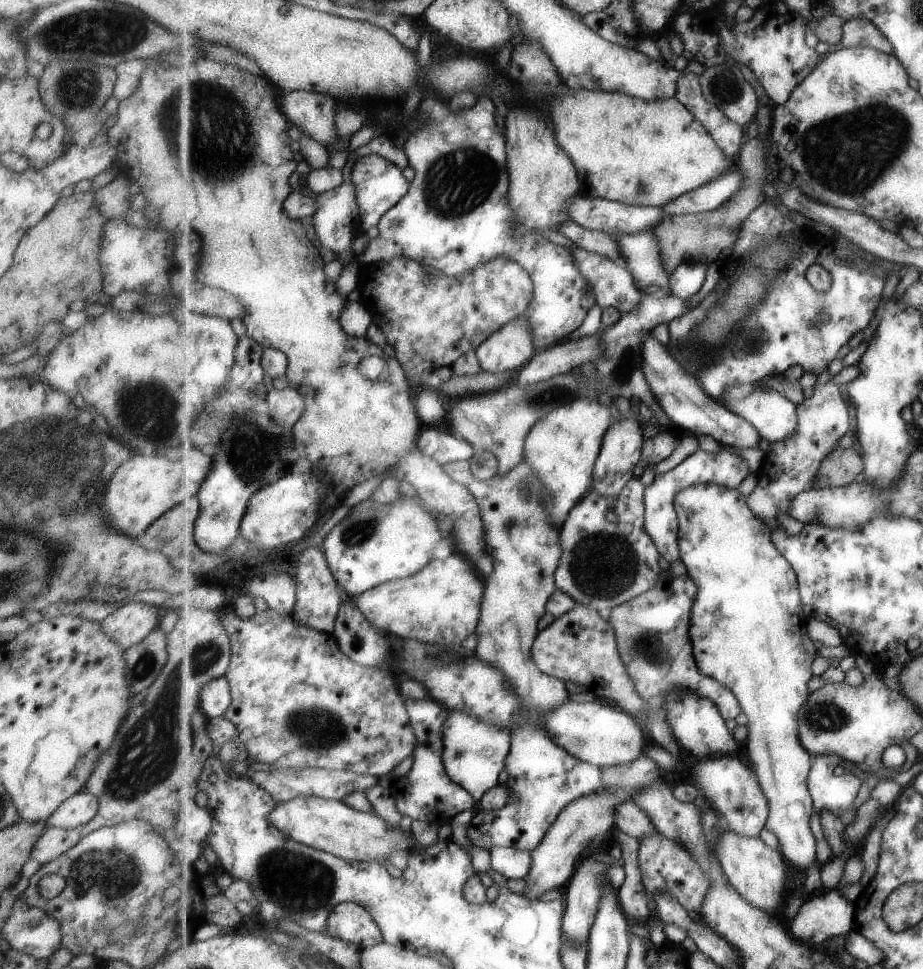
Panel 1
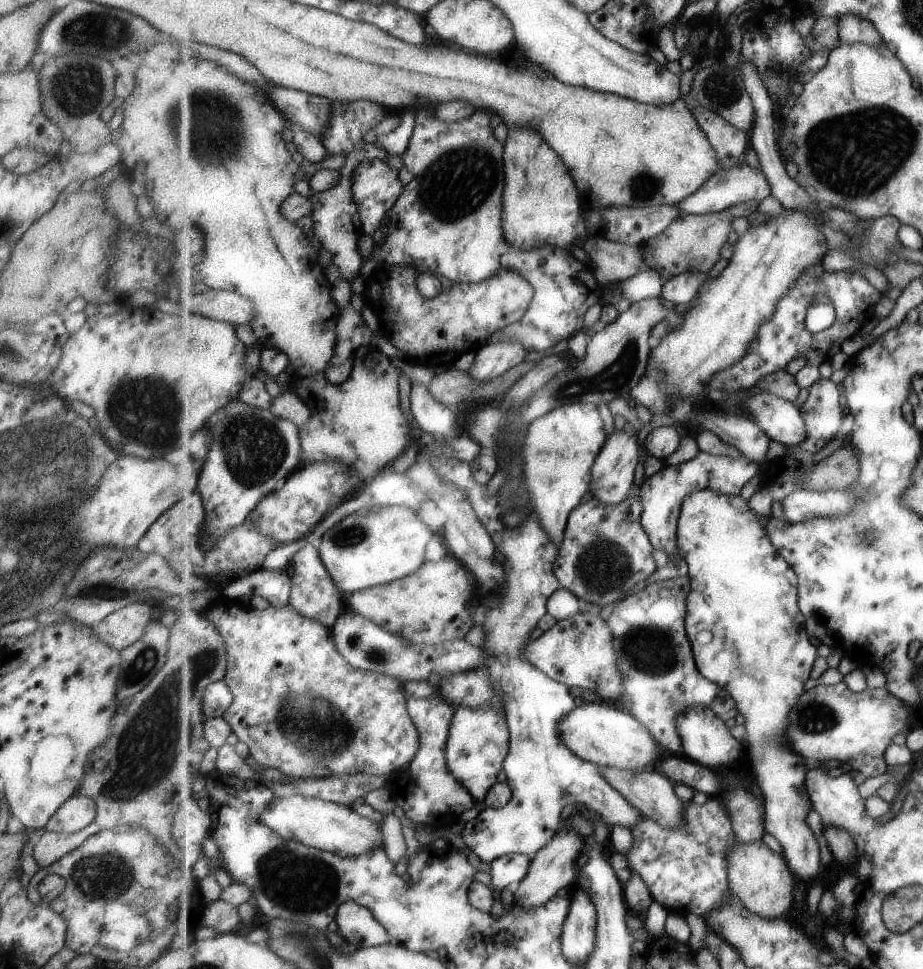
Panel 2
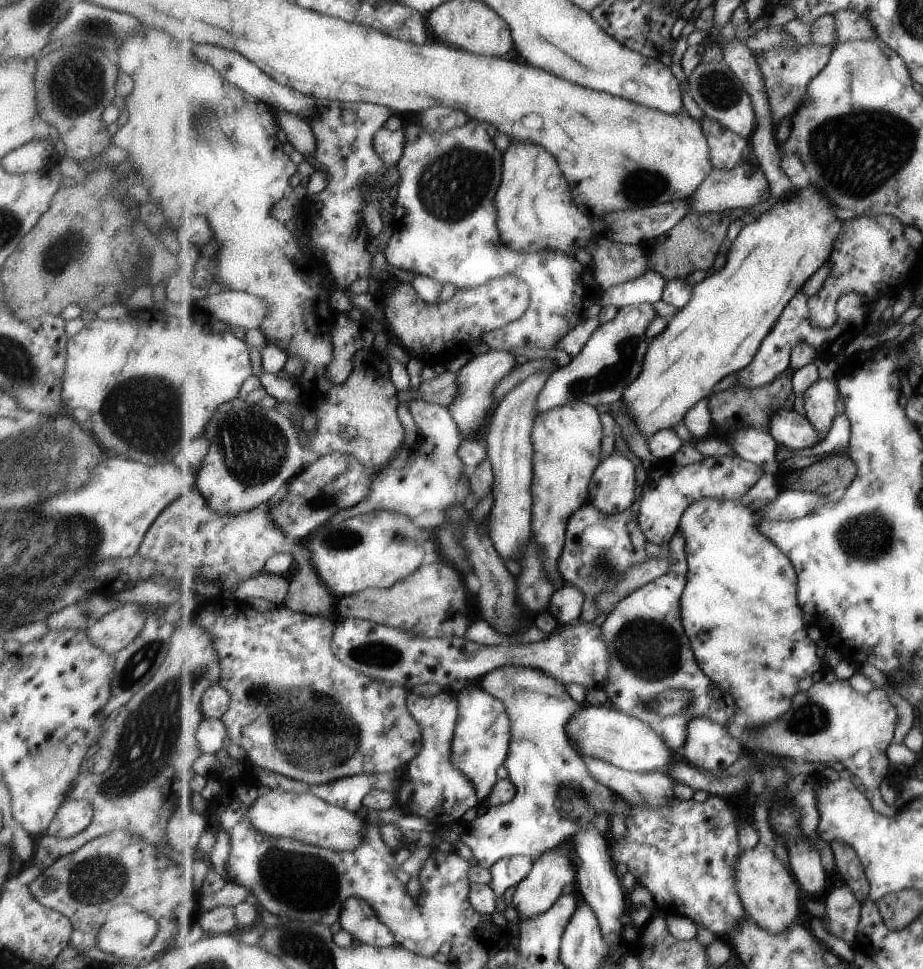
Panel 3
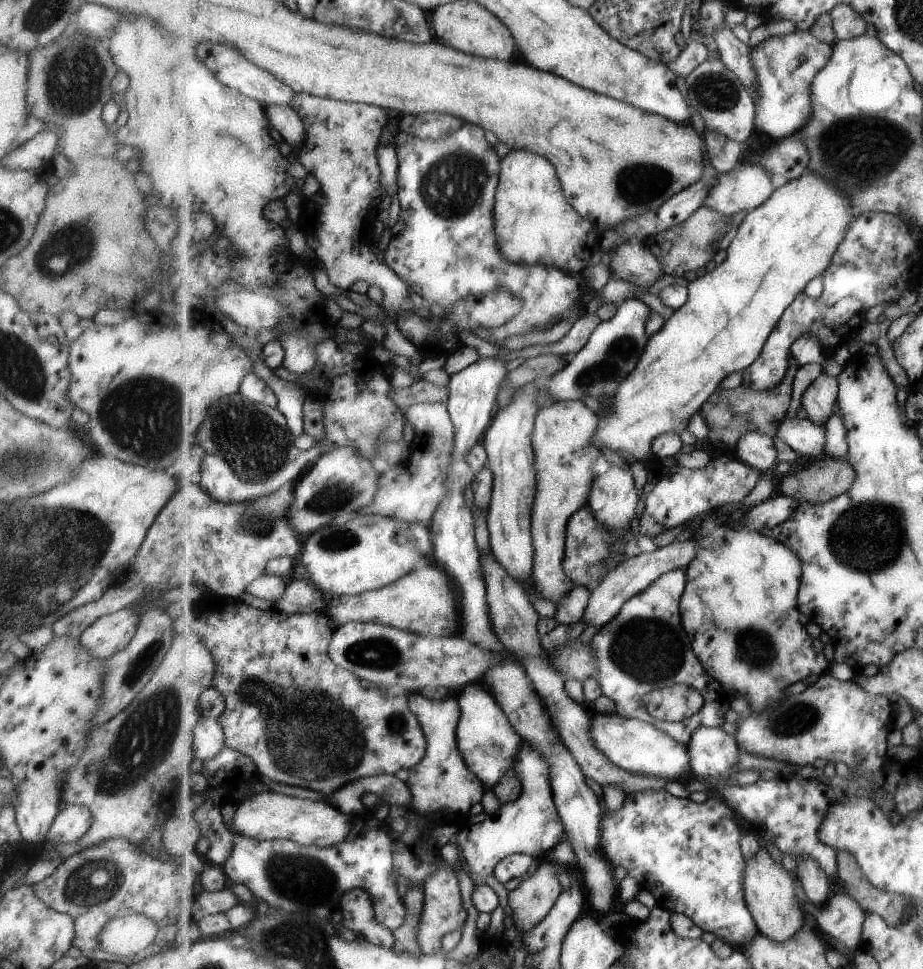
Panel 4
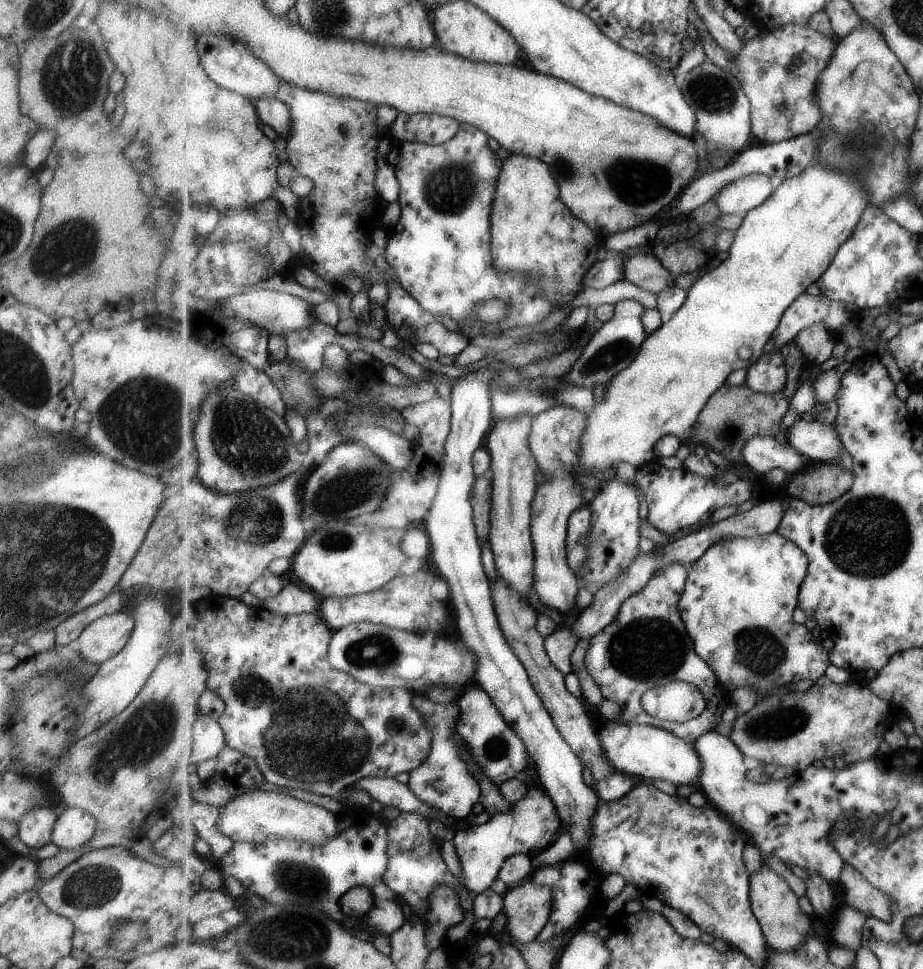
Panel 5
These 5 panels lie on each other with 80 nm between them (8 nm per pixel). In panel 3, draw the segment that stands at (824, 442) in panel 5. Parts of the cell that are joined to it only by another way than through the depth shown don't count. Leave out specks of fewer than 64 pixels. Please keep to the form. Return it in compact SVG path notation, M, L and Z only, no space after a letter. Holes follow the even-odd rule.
M781 407L774 412L767 430L785 448L809 448L822 439L806 415L797 410Z

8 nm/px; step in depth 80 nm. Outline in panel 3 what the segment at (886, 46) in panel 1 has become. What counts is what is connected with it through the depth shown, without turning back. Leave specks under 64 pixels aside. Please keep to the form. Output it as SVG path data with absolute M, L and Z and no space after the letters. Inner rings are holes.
M841 9L834 15L839 41L868 41L878 38L878 32L873 23L858 12Z

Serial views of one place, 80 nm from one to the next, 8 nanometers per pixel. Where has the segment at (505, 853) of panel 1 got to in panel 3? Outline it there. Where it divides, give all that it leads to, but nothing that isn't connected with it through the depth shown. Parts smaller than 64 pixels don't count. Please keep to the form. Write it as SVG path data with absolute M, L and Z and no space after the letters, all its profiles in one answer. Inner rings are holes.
M513 855L499 858L490 869L489 886L493 887L495 896L497 896L497 910L502 912L505 904L503 903L503 894L511 888L518 885L532 871L534 858L529 855Z

